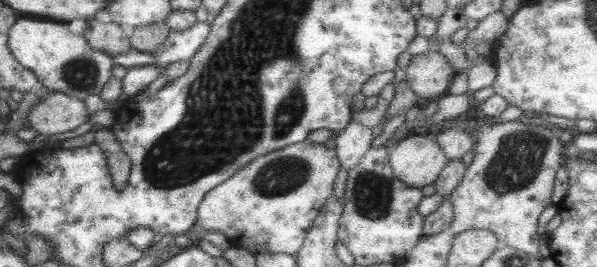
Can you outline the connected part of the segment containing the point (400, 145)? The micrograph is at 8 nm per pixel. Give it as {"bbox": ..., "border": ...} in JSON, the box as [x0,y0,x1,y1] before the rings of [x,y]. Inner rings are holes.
{"bbox":[387,135,448,189],"border":[[[421,135],[396,140],[387,158],[393,176],[418,189],[432,184],[448,161],[434,138]]]}

